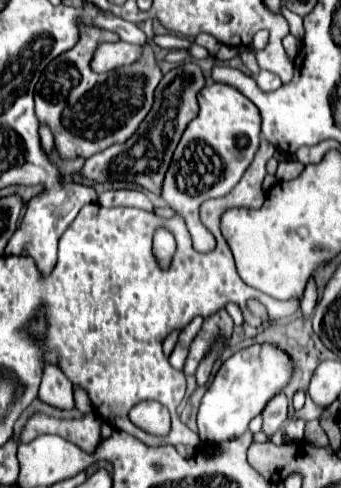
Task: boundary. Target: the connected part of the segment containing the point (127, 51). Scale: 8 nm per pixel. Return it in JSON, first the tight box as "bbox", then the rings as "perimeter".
{"bbox":[92,42,142,72],"perimeter":[[[102,42],[94,56],[92,56],[92,70],[94,72],[110,72],[128,64],[136,64],[142,56],[142,46],[128,44],[128,42]]]}

